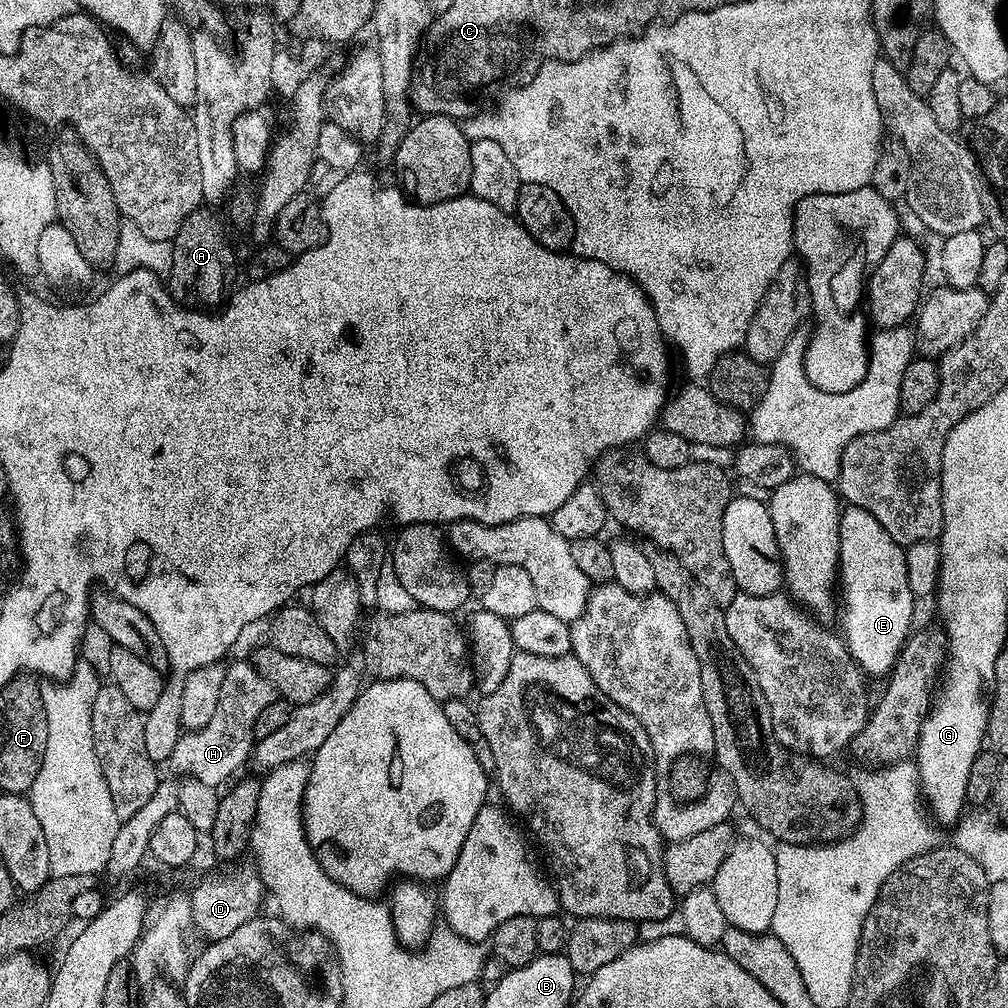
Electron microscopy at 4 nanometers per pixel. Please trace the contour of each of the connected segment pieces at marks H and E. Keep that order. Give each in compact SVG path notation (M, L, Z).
M247 659L236 660L232 665L229 663L224 670L222 694L218 694L218 710L214 710L214 718L210 718L204 728L196 732L185 731L178 738L178 746L174 746L170 761L171 767L184 772L180 774L185 777L204 782L211 788L219 789L220 784L224 783L227 785L237 775L235 772L244 763L249 763L257 741L254 722L258 722L258 714L270 706L273 698L270 682L266 682L266 678L262 678L262 674L258 674L258 670L254 670Z
M845 507L840 514L840 570L838 573L838 592L844 595L844 632L842 631L842 639L848 645L848 652L856 660L856 665L860 671L869 677L881 676L887 677L891 673L892 668L896 664L896 659L900 657L900 652L904 648L905 642L908 641L910 633L913 631L912 615L916 612L917 597L912 595L910 582L906 578L906 558L904 557L905 549L898 542L894 542L894 538L890 538L890 534L886 534L886 530L882 530L882 522L878 522L878 518L874 518L874 514L870 514L868 510L861 508Z

